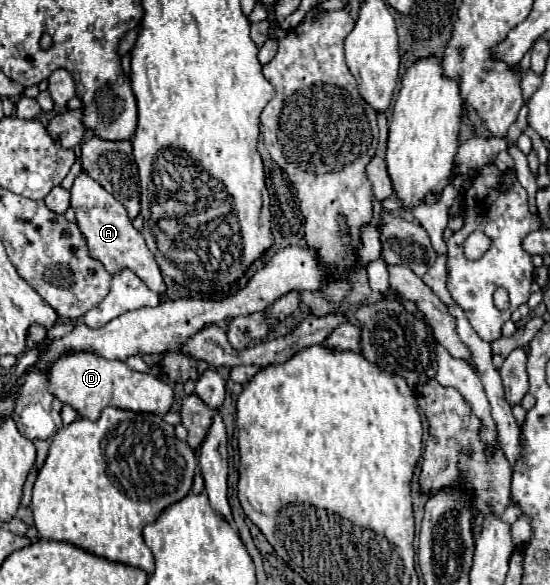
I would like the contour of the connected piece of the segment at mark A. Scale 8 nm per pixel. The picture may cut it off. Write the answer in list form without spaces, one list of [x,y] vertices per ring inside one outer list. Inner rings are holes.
[[[83,171],[75,177],[73,189],[71,189],[71,207],[75,209],[77,225],[83,233],[83,237],[87,239],[87,249],[89,249],[91,257],[95,257],[99,263],[103,263],[103,267],[111,275],[117,273],[119,269],[127,267],[151,291],[155,291],[159,295],[165,291],[165,283],[163,283],[161,271],[157,267],[155,255],[147,249],[143,235],[133,227],[123,205],[119,205],[119,201],[115,201],[115,197],[111,197],[111,193],[107,193],[97,181],[91,181],[91,177],[87,177],[87,173],[83,173]]]

